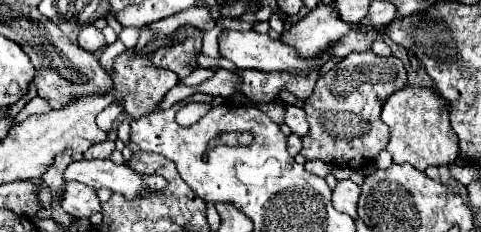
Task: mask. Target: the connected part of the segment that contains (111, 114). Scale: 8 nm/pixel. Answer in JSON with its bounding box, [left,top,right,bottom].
[96,101,124,131]

